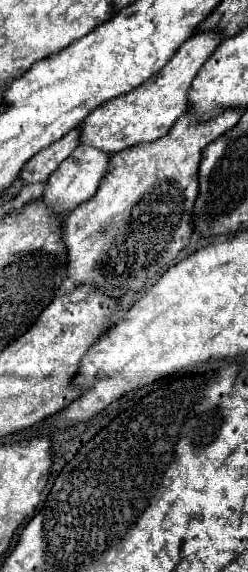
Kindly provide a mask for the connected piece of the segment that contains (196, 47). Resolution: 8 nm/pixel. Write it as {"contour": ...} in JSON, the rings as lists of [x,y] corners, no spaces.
{"contour":[[[202,32],[202,34],[190,36],[158,74],[148,78],[144,84],[134,88],[132,92],[118,96],[114,100],[108,100],[106,104],[98,106],[92,114],[88,114],[84,122],[80,124],[80,142],[92,148],[98,148],[102,152],[116,154],[140,142],[154,142],[166,136],[172,124],[182,114],[188,112],[190,84],[220,42],[222,42],[222,36],[214,32]]]}

